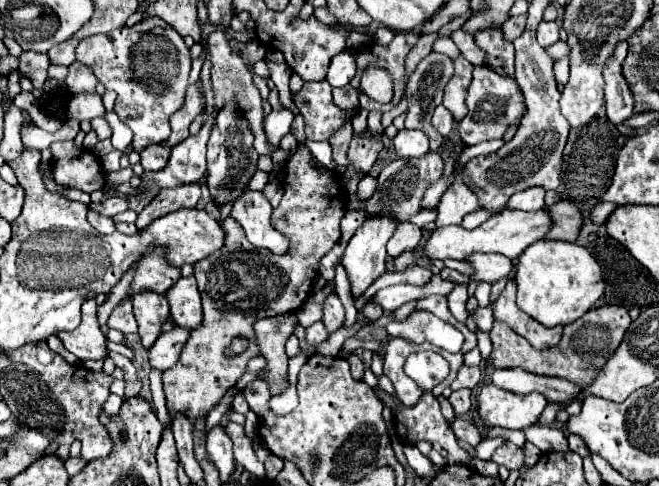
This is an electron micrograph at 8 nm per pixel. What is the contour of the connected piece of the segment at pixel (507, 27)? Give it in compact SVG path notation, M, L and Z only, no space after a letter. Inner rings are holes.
M526 14L516 16L516 18L508 18L508 20L502 24L504 38L506 38L506 40L516 40L516 38L524 32L524 24L526 24Z

